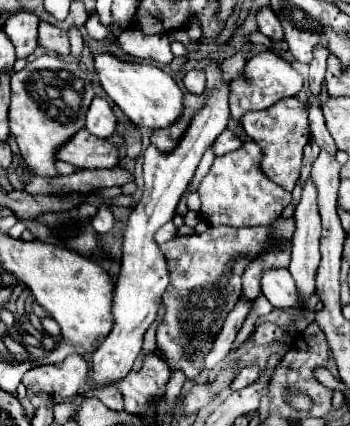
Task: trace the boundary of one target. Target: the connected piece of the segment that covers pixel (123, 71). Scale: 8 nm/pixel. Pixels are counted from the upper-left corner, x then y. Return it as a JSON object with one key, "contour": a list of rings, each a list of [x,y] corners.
{"contour":[[[100,54],[94,58],[96,72],[100,76],[100,84],[104,92],[120,106],[120,110],[136,124],[146,126],[150,130],[168,128],[170,124],[178,122],[184,112],[184,98],[182,90],[174,82],[170,74],[164,70],[148,64],[148,62],[122,62],[110,54]]]}

